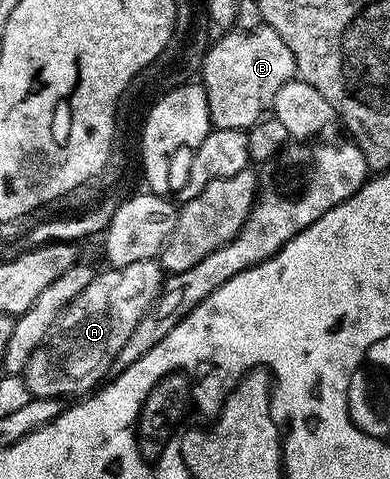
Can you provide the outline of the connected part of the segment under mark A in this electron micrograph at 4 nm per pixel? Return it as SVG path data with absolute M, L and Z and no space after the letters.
M158 259L133 262L129 266L120 268L108 267L106 271L96 274L93 282L89 282L89 286L85 286L85 290L81 290L81 294L77 294L77 298L73 298L69 306L65 306L65 310L52 326L51 333L44 338L41 346L37 346L37 350L33 350L29 362L23 367L21 373L23 385L30 390L32 397L59 400L64 398L63 396L79 398L90 393L111 372L113 358L117 358L121 346L129 342L129 334L133 334L133 326L141 322L141 318L159 297L165 279L165 273Z

